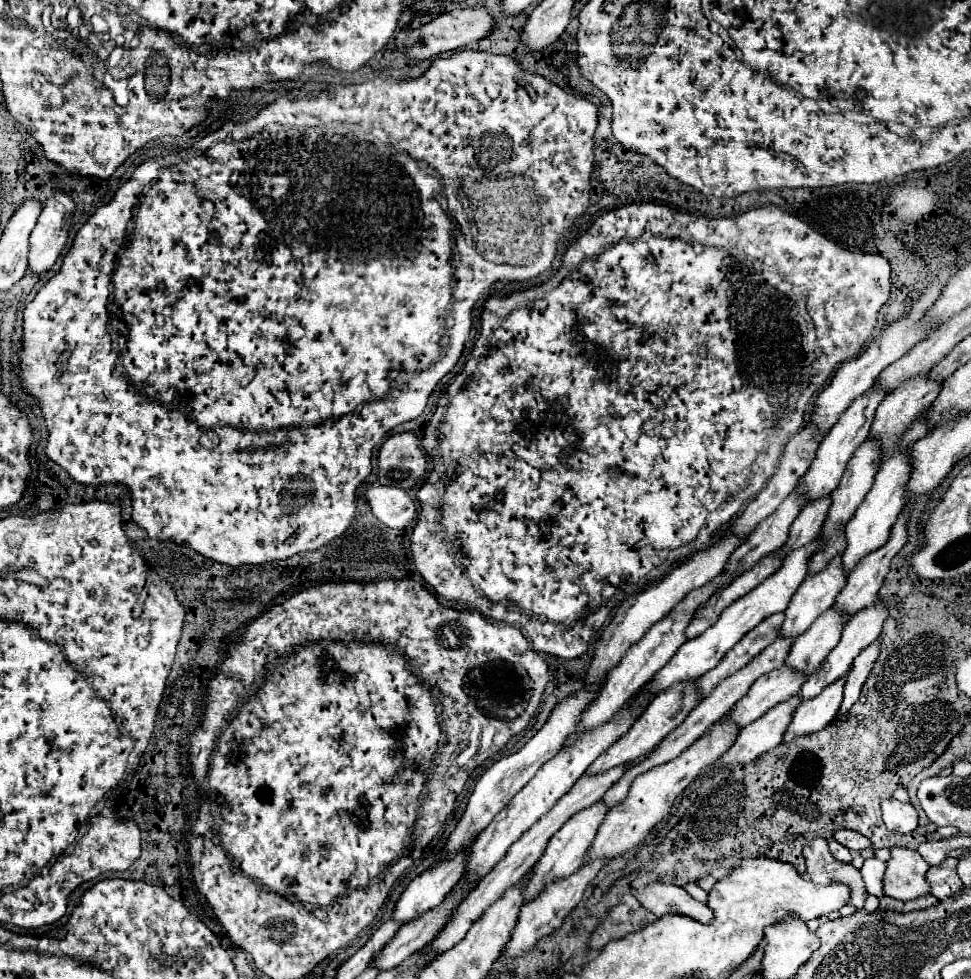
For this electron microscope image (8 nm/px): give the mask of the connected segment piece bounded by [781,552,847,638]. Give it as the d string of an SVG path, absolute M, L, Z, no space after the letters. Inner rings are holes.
M843 552L833 556L833 560L821 572L807 576L793 594L791 604L785 610L785 622L781 628L783 636L797 638L817 620L823 610L835 604L837 594L847 584L847 572L843 568L841 554Z

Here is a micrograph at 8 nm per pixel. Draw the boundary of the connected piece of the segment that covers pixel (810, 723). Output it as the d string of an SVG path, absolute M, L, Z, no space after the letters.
M845 678L835 680L819 696L803 700L795 710L791 726L787 728L783 740L789 742L793 738L807 736L827 726L839 712L839 706L843 702L843 686L845 686Z

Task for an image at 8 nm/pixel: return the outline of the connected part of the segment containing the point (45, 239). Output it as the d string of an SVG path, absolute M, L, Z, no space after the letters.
M57 192L51 200L47 200L37 226L29 236L27 274L39 276L53 268L65 246L73 212L75 204L69 194Z

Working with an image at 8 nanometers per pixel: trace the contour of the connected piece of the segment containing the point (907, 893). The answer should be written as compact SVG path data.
M895 846L891 848L891 858L885 862L883 892L897 900L913 900L929 892L925 872L929 864L921 858L917 850Z

